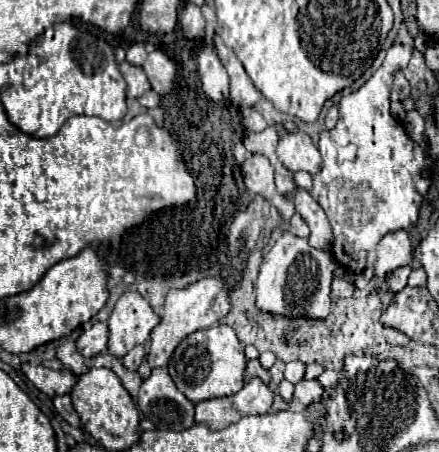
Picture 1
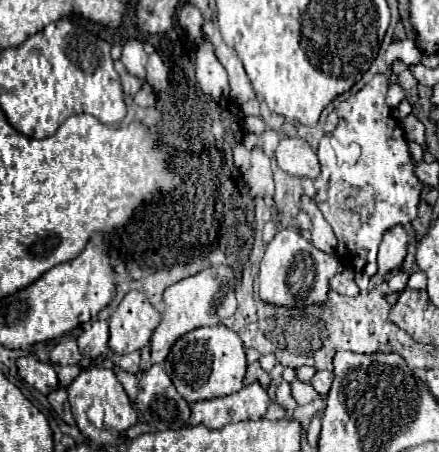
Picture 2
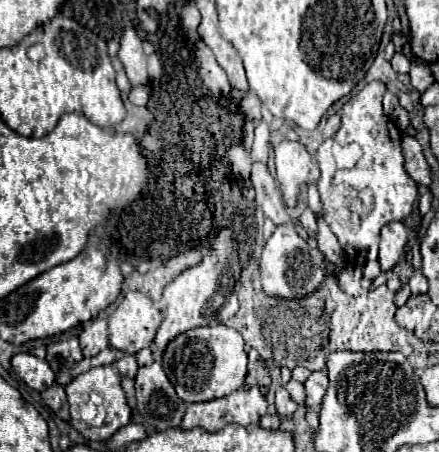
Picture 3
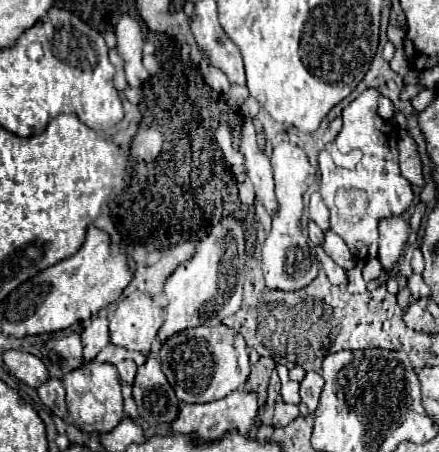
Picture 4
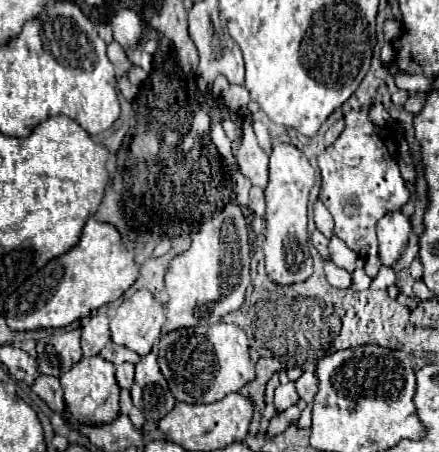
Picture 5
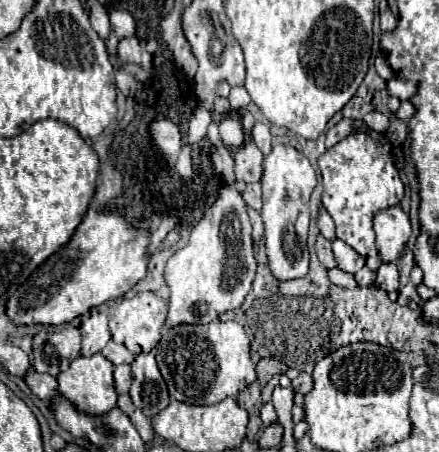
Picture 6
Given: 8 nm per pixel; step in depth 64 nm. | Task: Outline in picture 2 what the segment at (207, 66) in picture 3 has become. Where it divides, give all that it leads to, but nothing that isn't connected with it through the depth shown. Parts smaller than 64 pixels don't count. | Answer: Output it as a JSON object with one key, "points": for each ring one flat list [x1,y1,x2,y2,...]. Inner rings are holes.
{"points":[[204,42,198,46,198,52,196,52,196,80,200,84,200,88,220,100,220,98,226,98,230,94,230,86,228,86,228,76,226,76,226,70,224,66,218,62,218,58,214,56,214,50,212,50,212,44]]}

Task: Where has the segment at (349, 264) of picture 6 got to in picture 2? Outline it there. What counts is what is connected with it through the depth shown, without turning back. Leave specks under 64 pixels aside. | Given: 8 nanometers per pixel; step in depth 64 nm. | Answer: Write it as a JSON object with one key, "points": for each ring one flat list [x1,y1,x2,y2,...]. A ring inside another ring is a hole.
{"points":[[304,196,302,198,302,210,308,212,310,218,312,218,312,222,314,222,314,228,312,228,312,244,318,250,322,250,322,252,326,252,330,256,336,256,336,236,334,236,330,224,322,218,318,206,308,196]]}

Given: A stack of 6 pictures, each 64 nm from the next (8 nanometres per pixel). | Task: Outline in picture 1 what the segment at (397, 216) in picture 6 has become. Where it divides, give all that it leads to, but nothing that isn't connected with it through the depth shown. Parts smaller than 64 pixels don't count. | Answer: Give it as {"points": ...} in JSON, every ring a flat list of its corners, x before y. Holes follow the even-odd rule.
{"points":[[406,230,388,232,380,244,376,246,376,276,386,276,392,270,410,264,412,260,412,248,410,248,410,236]]}

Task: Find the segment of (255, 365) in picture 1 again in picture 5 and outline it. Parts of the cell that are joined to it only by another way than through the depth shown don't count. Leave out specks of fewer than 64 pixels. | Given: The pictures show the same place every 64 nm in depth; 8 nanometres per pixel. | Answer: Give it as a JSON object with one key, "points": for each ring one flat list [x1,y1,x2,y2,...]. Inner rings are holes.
{"points":[[256,380,246,384,242,390,240,390,242,396,250,398,252,404,254,404,254,418,252,418,252,424,250,424,250,436,256,436,258,430,260,430,260,422,262,422,262,410,264,410,264,386,260,386]]}

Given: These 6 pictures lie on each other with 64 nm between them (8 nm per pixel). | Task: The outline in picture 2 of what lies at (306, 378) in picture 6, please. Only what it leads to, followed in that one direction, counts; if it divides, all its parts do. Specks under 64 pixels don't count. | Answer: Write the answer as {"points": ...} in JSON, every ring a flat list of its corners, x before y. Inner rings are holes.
{"points":[[316,372,310,380,310,386,318,392,318,398,324,398,332,384,332,372]]}

